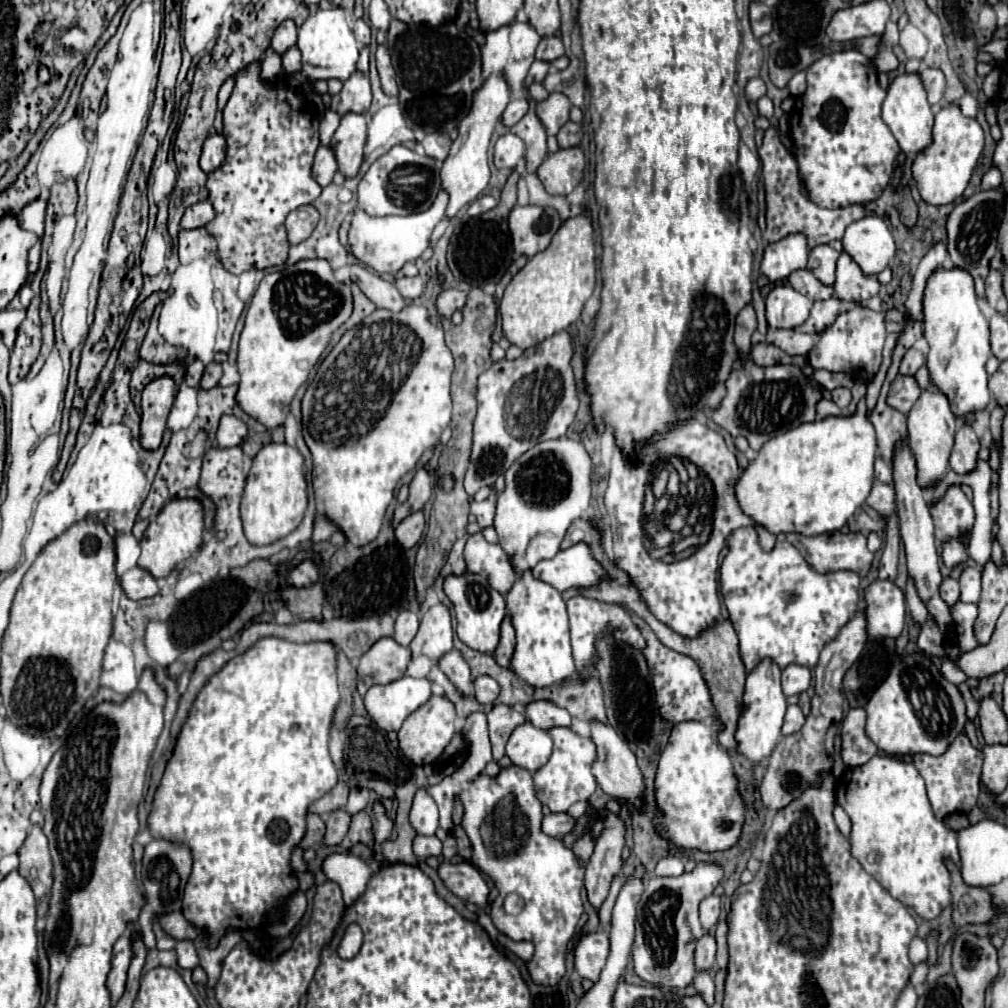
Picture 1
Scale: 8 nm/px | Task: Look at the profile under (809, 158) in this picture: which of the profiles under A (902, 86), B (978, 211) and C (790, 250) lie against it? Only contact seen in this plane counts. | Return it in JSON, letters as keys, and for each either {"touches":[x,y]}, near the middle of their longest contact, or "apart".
{"A":{"touches":[886,123]},"B":"apart","C":"apart"}

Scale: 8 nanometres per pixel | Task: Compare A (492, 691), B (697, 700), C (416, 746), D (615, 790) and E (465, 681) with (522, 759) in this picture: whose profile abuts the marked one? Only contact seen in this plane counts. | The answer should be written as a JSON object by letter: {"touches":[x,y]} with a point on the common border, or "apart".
{"A":"apart","B":"apart","C":"apart","D":"apart","E":"apart"}

